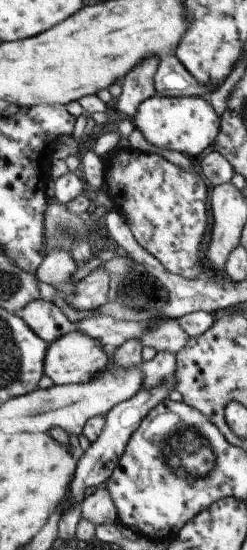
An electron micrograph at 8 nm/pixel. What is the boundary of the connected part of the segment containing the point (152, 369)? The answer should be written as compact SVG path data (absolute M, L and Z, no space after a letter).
M158 351L154 357L146 362L141 362L137 369L142 380L140 381L141 390L150 390L174 375L176 363L174 354Z

